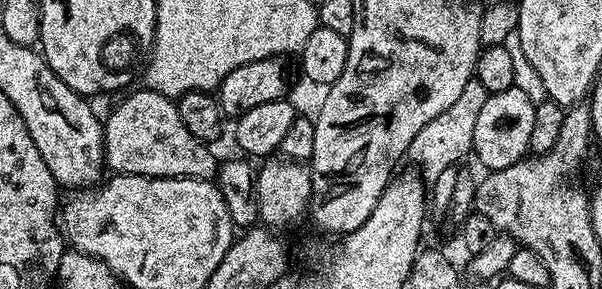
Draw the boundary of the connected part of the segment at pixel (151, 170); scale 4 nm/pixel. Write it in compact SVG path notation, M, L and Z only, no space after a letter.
M139 90L126 97L104 120L104 155L107 167L116 174L146 177L192 177L213 181L219 171L211 148L205 141L194 137L182 123L176 103L171 97L157 92Z

